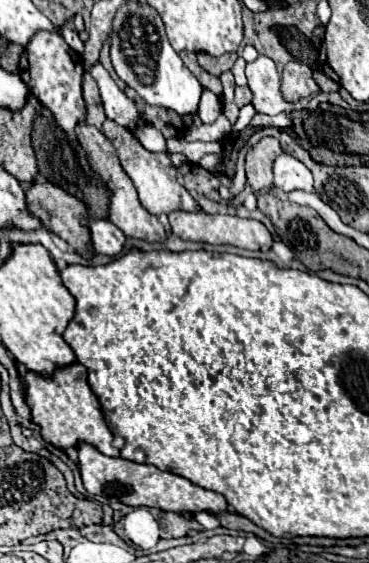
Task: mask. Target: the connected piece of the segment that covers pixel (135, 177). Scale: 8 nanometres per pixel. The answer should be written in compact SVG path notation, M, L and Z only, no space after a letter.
M107 119L103 123L103 133L107 139L111 139L111 143L119 155L121 167L125 169L125 173L133 181L133 185L139 193L139 201L149 213L161 215L161 213L171 213L175 209L181 209L181 211L197 211L199 209L197 203L193 201L193 197L189 195L189 191L177 183L175 167L173 167L171 159L167 157L167 153L151 153L151 151L143 149L141 143L133 137L133 133L129 129L117 125L111 119Z

